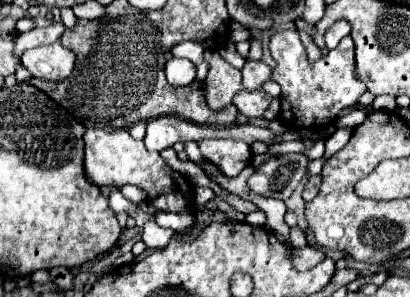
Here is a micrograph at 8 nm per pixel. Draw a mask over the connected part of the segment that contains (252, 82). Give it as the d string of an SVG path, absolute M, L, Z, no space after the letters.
M246 60L242 76L242 86L246 90L260 90L262 82L270 80L270 66L266 66L262 60Z

